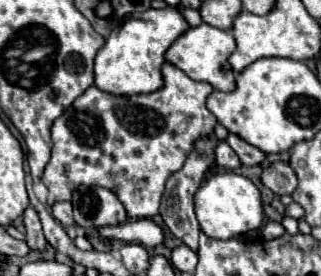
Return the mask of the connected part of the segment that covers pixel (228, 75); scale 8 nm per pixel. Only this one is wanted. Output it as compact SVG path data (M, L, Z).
M202 23L200 27L188 29L184 35L180 35L170 45L170 49L166 51L166 61L176 65L178 69L182 69L190 79L210 83L216 91L234 91L236 77L234 77L234 71L228 63L228 57L234 53L234 49L236 49L236 41L234 41L234 35L230 31L216 29L212 25Z

